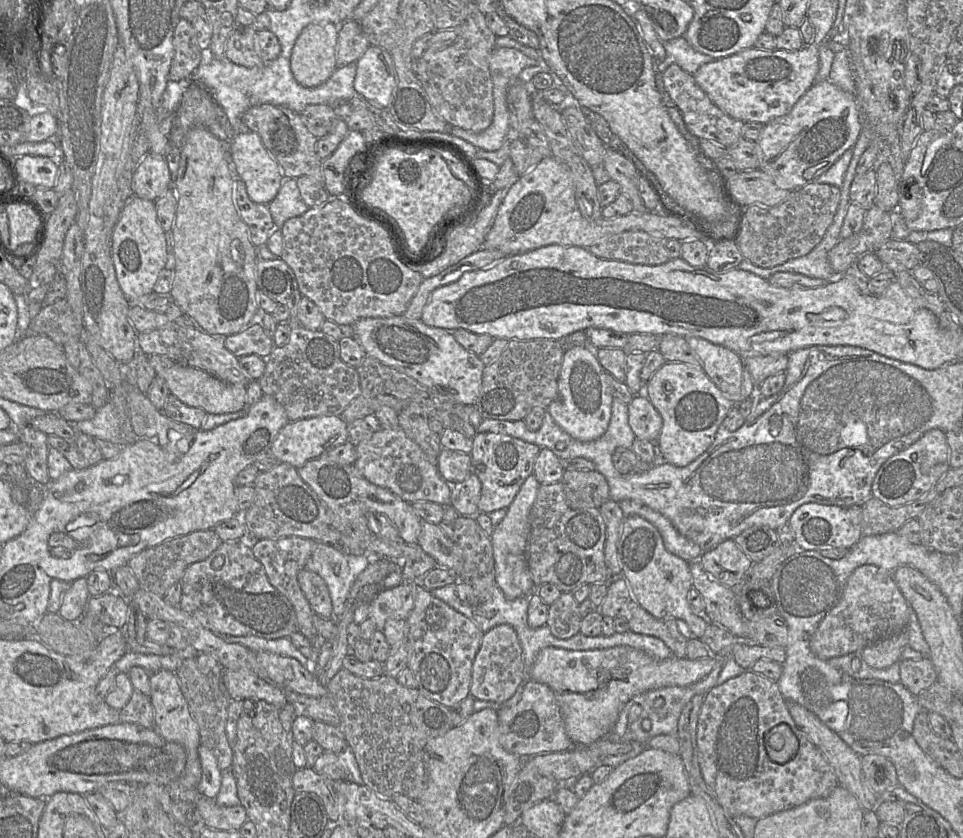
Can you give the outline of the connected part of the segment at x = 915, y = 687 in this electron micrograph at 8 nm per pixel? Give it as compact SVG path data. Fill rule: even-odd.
M907 659L900 666L900 683L912 694L918 695L938 681L937 672L931 659Z

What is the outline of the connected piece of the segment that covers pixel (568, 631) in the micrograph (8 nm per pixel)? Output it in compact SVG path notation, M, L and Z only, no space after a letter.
M562 592L554 603L549 605L546 625L555 637L570 638L580 632L582 616L578 604L572 593Z

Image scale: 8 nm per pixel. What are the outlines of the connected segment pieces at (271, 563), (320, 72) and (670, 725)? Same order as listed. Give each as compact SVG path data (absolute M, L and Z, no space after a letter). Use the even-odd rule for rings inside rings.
M290 536L278 539L253 540L251 546L254 556L263 565L269 582L291 603L296 615L298 631L309 640L316 640L318 632L313 624L314 612L299 586L297 576L301 570L306 568L317 543L320 542Z
M317 23L302 31L290 58L291 72L298 84L317 87L332 75L336 69L338 28L333 23Z
M716 656L716 664L712 671L701 680L688 686L670 686L654 691L654 701L650 708L643 710L639 704L633 704L630 700L621 710L618 720L613 727L613 732L622 736L627 729L633 732L633 741L646 744L657 735L671 734L677 736L677 725L684 706L695 695L705 695L711 688L717 685L719 674L725 663L724 656Z

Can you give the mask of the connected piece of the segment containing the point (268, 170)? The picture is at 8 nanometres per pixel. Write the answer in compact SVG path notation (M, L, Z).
M249 130L235 134L227 143L235 174L244 182L249 198L269 204L276 197L284 176L260 136Z

